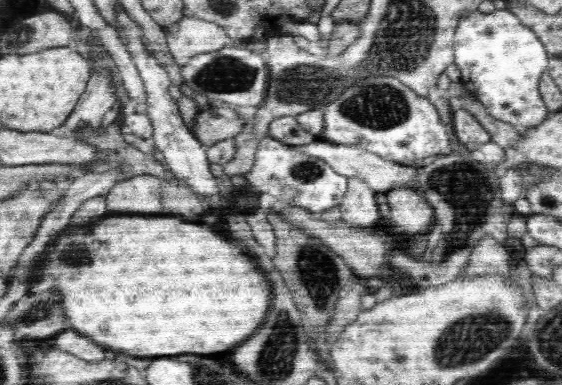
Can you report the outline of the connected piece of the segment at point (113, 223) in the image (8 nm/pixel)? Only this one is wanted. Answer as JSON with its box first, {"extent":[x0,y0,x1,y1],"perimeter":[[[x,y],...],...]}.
{"extent":[31,216,271,356],"perimeter":[[[113,216],[99,224],[95,224],[91,230],[87,228],[68,228],[63,230],[59,238],[55,238],[55,246],[49,244],[49,248],[43,252],[43,260],[35,266],[31,286],[37,281],[50,276],[53,278],[52,286],[59,297],[65,319],[69,319],[69,329],[73,329],[89,338],[93,338],[97,344],[107,346],[115,352],[127,352],[131,356],[173,356],[173,354],[211,354],[211,352],[225,352],[229,348],[239,346],[249,336],[257,332],[257,328],[263,324],[265,314],[271,306],[271,284],[265,278],[265,274],[257,268],[257,262],[247,256],[245,246],[237,246],[227,242],[219,232],[205,224],[195,222],[179,222],[177,216]]]}

